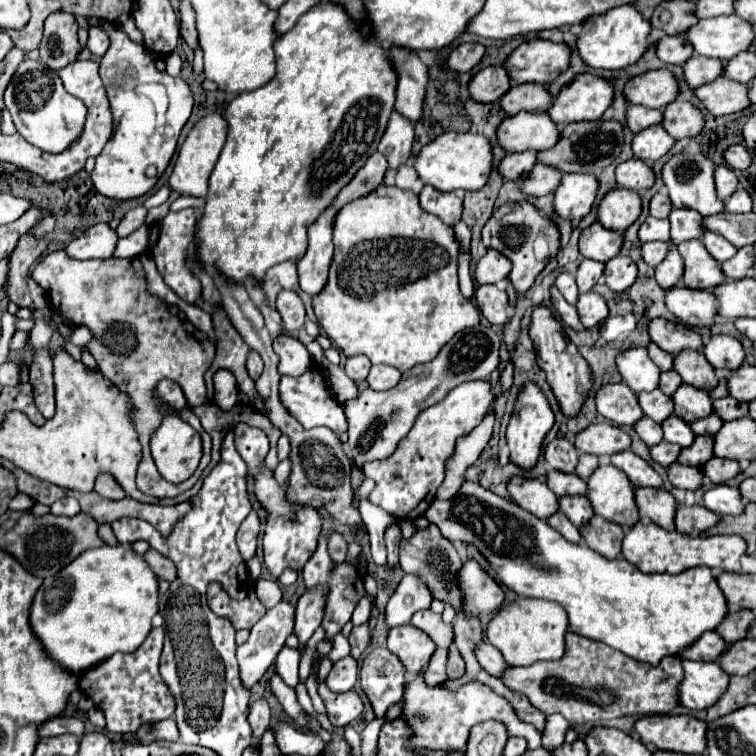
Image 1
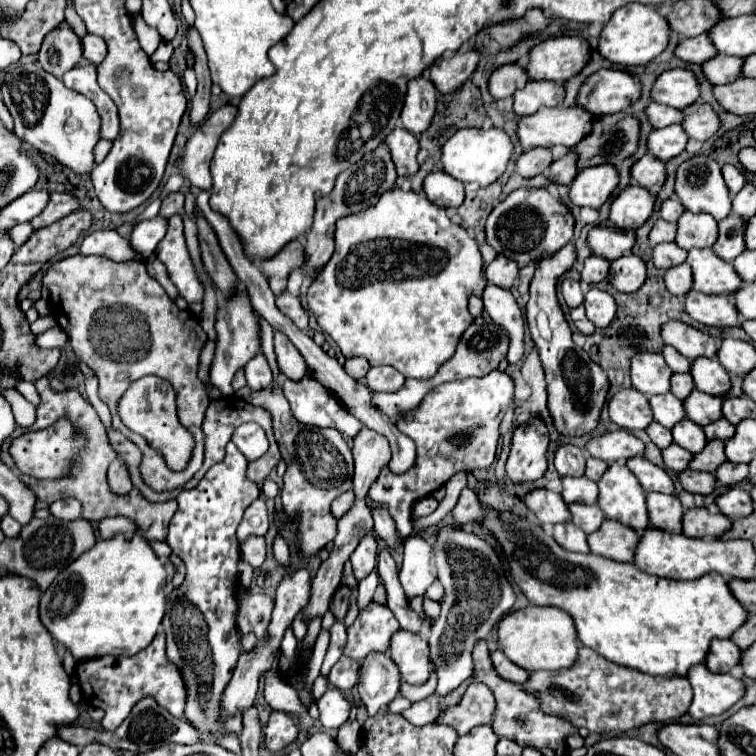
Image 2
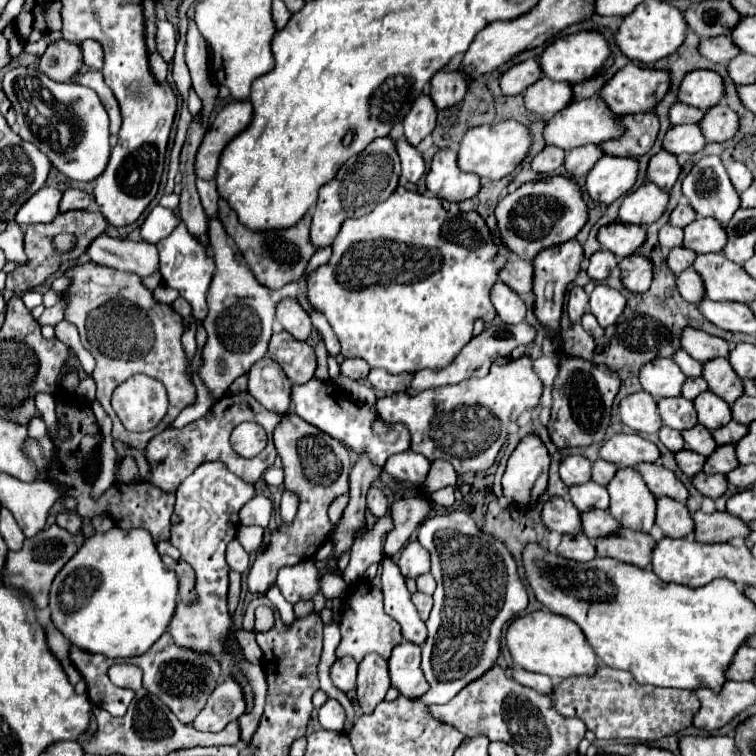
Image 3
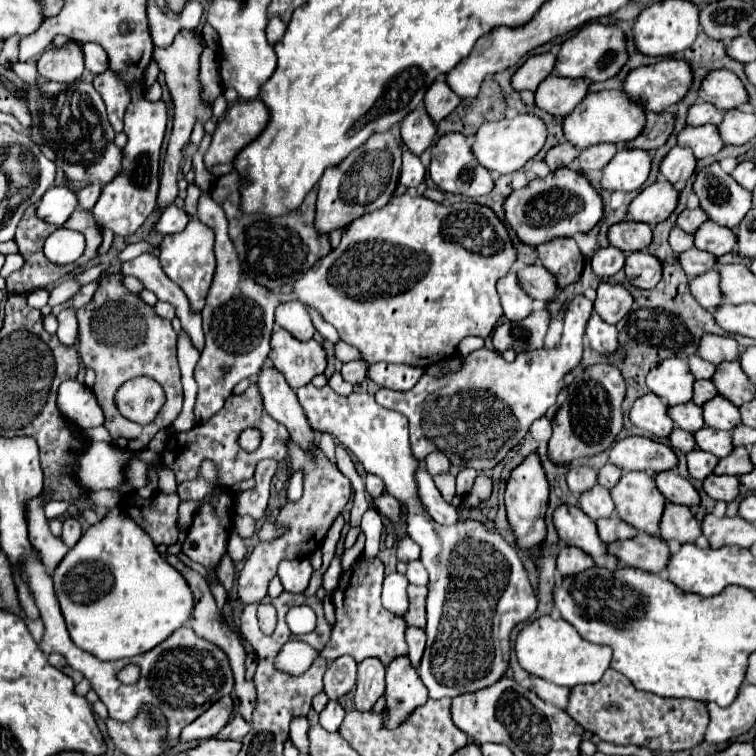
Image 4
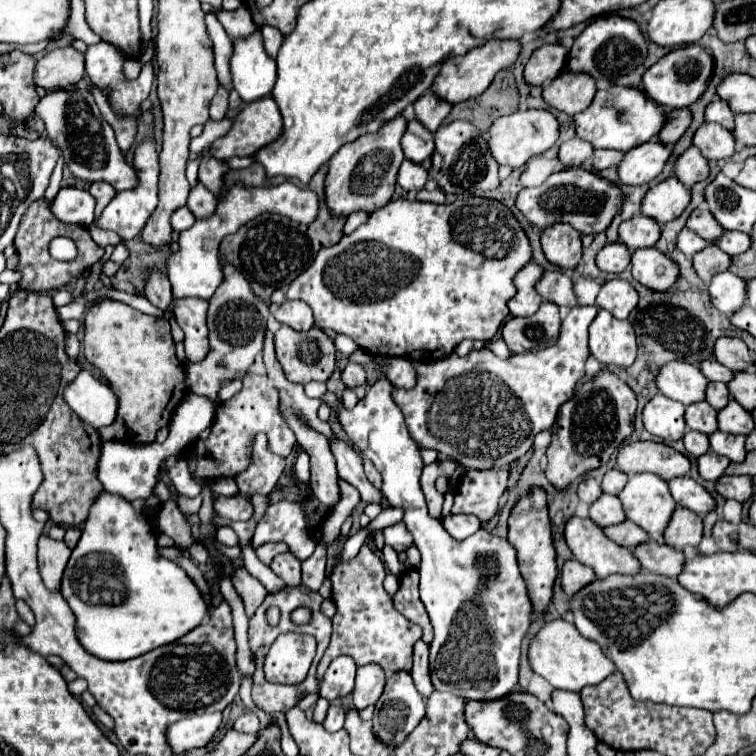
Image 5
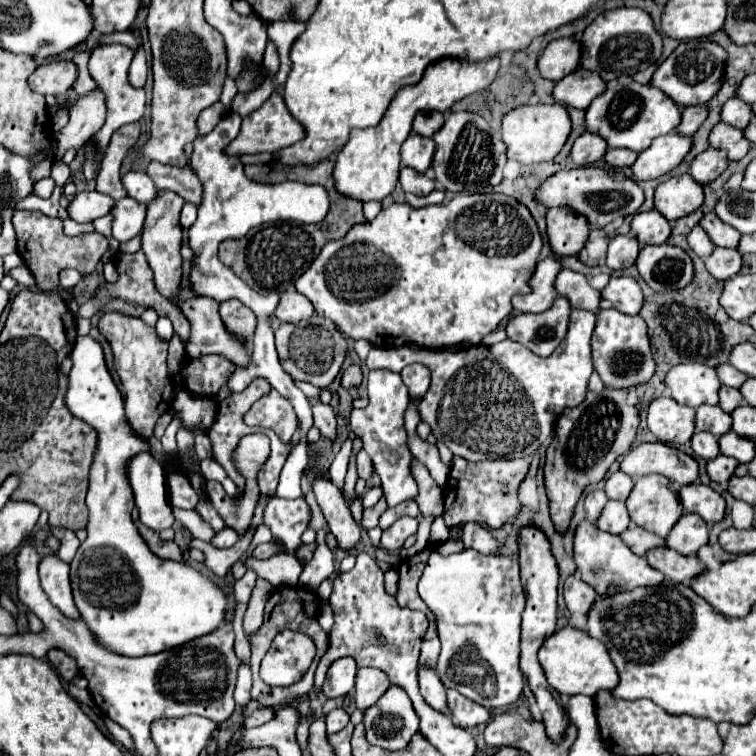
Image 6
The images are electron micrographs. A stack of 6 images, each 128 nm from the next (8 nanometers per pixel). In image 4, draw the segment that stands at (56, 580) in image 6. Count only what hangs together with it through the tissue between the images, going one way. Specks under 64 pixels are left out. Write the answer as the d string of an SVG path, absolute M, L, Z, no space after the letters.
M40 496L28 502L28 530L30 530L30 542L38 550L42 564L46 566L48 572L52 572L62 562L68 548L60 538L52 536L48 520L44 520L44 504Z

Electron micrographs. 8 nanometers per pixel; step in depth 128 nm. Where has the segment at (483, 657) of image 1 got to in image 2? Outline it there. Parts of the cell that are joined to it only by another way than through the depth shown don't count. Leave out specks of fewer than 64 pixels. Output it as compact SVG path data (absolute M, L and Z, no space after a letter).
M500 650L492 652L492 662L496 664L496 672L498 672L502 678L510 680L510 682L524 684L524 682L528 680L528 676L530 676L528 670L524 670L524 668L520 668L520 666L512 664L512 662L510 662L510 660L500 652Z

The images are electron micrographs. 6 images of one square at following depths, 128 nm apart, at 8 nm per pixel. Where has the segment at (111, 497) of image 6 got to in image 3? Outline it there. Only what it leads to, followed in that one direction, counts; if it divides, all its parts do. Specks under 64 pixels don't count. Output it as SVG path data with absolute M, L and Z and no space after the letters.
M112 528L86 538L80 550L56 574L50 588L50 612L54 626L78 648L98 652L108 658L128 658L150 650L150 646L166 632L178 602L178 576L168 568L152 542L148 530Z

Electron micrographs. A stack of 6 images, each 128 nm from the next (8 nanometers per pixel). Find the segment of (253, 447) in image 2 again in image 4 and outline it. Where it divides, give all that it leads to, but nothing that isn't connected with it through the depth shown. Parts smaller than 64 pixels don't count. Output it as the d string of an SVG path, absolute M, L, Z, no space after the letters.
M247 428L240 434L238 443L244 450L252 452L252 450L256 450L260 446L260 432L256 432L254 428Z

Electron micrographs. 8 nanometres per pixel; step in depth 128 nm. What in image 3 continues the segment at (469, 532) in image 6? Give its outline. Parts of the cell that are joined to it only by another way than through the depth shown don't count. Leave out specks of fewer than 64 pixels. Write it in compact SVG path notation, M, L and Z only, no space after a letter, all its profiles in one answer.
M412 450L392 456L392 460L388 460L388 464L384 466L384 472L388 472L398 480L414 484L414 488L418 490L424 490L428 470L430 470L430 462L424 456L414 454Z

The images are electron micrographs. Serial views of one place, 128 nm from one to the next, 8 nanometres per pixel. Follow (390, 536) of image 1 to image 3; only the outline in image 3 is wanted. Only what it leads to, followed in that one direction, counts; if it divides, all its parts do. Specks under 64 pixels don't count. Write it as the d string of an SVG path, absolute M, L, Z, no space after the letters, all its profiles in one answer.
M370 486L370 490L368 490L368 510L372 512L372 516L376 516L376 518L382 518L386 512L388 512L388 502L386 502L386 496L384 496L384 492L378 488L378 486Z

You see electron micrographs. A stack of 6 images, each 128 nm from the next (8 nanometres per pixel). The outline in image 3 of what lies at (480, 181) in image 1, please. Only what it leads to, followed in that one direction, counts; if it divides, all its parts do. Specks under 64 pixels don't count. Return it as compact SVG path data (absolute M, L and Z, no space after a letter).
M502 120L496 124L484 124L484 126L470 128L464 134L460 142L460 150L458 150L458 164L466 172L474 172L490 180L500 180L508 176L510 172L514 172L514 168L530 152L530 146L532 146L532 134L528 126L520 124L518 120Z

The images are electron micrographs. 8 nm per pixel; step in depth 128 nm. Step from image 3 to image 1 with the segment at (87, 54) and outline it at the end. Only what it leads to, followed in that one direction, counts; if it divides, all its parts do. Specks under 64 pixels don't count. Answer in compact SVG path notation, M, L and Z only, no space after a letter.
M90 28L90 36L88 36L88 42L86 42L86 48L94 54L94 56L104 56L106 50L110 46L110 40L106 36L106 32L102 28Z

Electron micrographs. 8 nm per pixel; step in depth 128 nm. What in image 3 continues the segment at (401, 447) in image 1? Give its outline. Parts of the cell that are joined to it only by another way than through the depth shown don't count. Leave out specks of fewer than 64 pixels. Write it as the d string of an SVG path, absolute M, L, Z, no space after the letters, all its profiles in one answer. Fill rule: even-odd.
M524 354L518 360L492 364L484 378L470 378L460 384L428 388L414 396L390 394L376 400L376 408L384 420L404 422L412 434L412 452L424 454L428 460L442 458L454 464L458 474L488 470L502 444L508 440L508 424L512 424L528 408L536 408L544 384L534 372L534 360ZM382 518L374 528L370 528L356 544L352 544L350 552L350 561L342 574L344 581L350 584L356 584L368 566L379 563L381 557L380 548L382 548L382 538L392 530L392 518Z

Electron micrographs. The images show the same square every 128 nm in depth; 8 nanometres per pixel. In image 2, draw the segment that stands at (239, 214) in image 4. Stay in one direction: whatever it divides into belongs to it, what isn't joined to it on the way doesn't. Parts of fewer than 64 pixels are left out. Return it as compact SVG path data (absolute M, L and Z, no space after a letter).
M292 240L290 244L286 244L274 258L266 258L260 260L260 268L266 274L270 288L274 294L280 294L286 290L286 282L288 282L288 274L296 268L302 268L306 264L304 258L304 244L302 240Z

